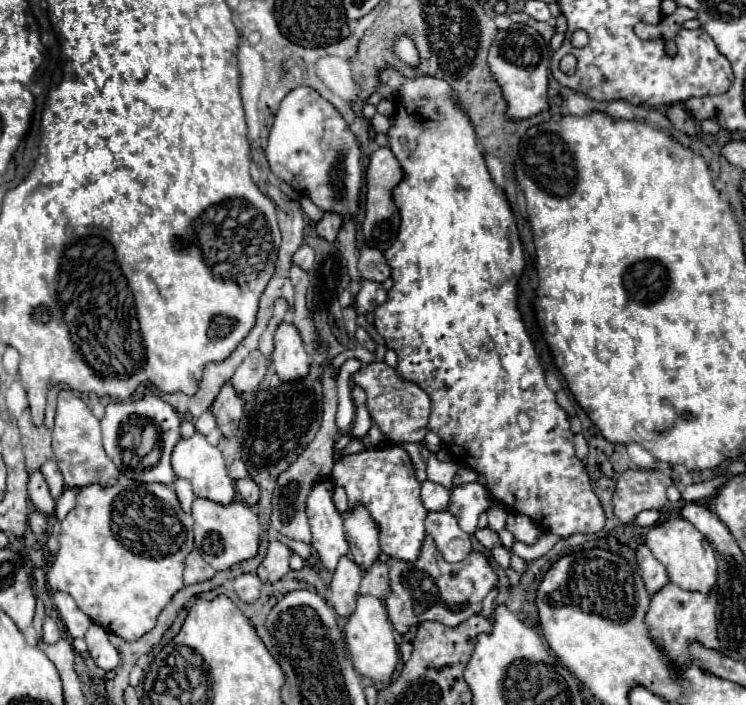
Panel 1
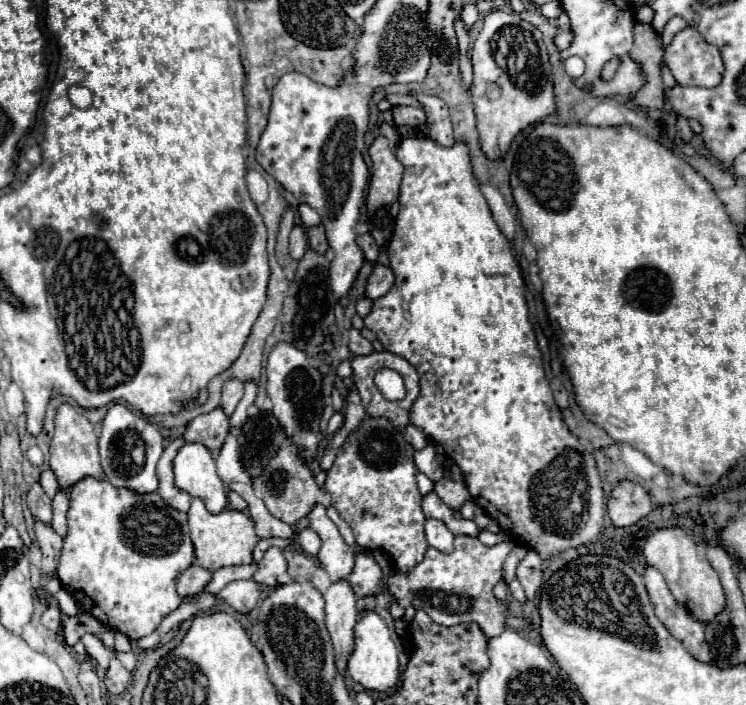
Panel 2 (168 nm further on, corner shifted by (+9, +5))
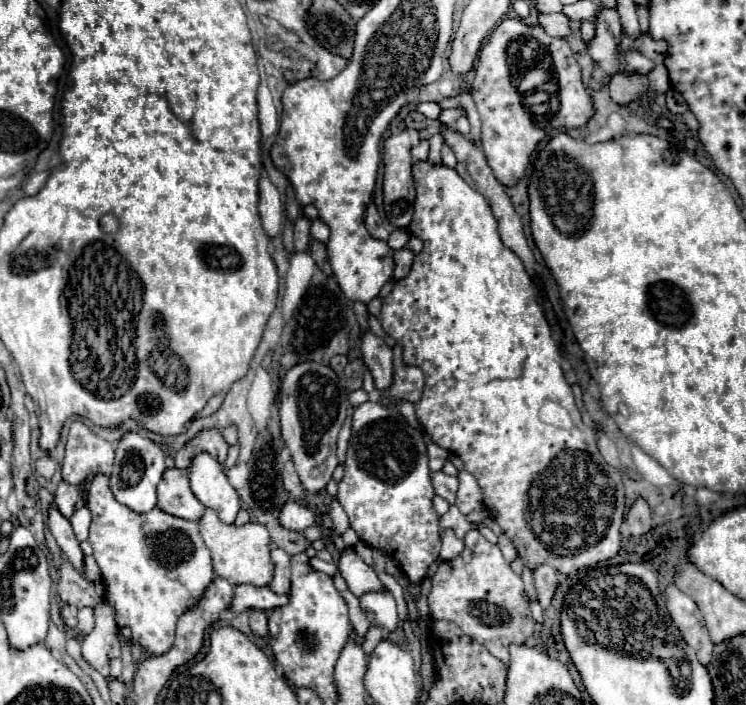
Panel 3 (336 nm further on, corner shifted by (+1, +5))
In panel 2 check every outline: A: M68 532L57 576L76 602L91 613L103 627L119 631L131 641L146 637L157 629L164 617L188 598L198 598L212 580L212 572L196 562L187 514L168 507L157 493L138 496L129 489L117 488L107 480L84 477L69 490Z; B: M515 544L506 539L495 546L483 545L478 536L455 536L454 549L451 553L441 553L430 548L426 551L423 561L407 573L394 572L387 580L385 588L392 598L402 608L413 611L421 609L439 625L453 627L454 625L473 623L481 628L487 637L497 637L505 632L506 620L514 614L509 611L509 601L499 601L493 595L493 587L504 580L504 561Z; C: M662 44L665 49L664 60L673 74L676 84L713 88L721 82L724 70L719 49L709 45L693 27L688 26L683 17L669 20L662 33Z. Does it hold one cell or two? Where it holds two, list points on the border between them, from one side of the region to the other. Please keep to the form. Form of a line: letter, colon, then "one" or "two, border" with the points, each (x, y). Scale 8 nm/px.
A: two, border (195, 562), (176, 582), (176, 592), (183, 600)
B: one
C: two, border (687, 25), (675, 36), (664, 48)

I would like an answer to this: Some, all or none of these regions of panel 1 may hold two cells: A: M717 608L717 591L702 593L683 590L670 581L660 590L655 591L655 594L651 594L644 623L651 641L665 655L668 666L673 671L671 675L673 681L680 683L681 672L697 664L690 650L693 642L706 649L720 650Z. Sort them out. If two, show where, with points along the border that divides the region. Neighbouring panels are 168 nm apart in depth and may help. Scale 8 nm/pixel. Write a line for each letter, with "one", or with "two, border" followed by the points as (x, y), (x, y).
A: one

